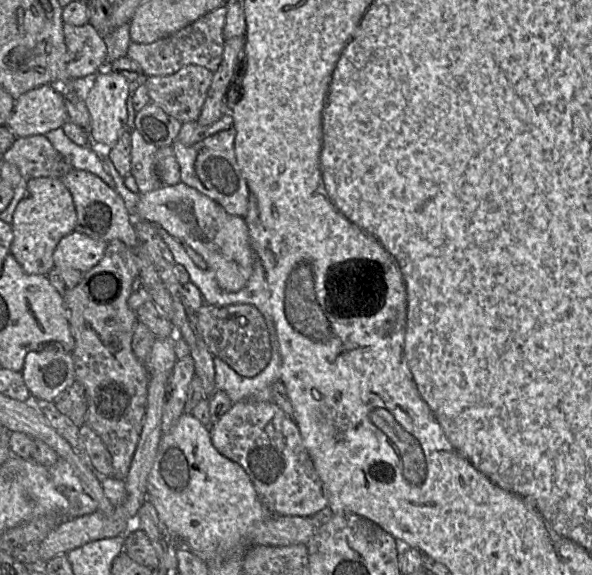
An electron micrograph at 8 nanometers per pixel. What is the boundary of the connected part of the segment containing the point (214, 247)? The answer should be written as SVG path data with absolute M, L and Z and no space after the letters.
M172 146L158 148L155 166L162 186L139 194L134 219L143 219L157 224L170 236L200 254L209 269L215 273L221 289L237 292L244 288L252 275L256 261L245 219L228 214L217 202L182 183L180 167Z

